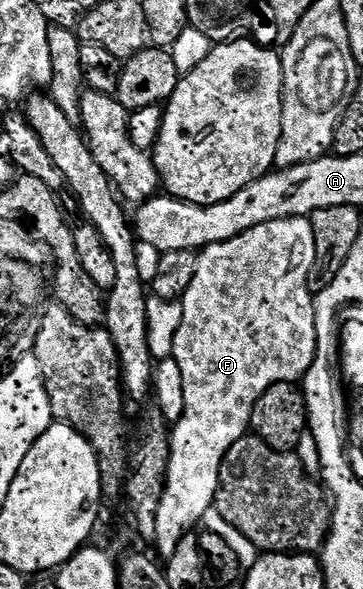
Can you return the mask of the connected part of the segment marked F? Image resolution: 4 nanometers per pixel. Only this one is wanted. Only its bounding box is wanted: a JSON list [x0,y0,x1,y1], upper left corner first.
[153,216,316,558]

